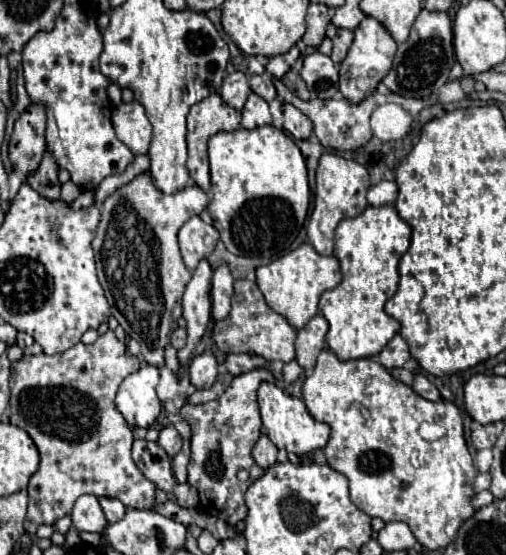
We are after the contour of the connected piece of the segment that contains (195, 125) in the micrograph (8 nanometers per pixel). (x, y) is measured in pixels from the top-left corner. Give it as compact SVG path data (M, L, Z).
M215 92L211 96L207 96L205 100L201 100L199 104L191 106L191 112L187 116L187 168L191 174L191 180L203 190L209 192L209 160L207 160L207 140L221 132L221 130L237 130L239 128L239 112L231 106L227 106L221 96Z

